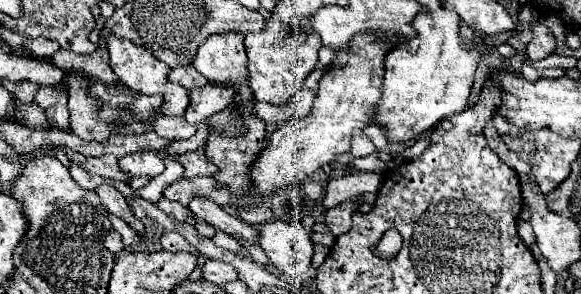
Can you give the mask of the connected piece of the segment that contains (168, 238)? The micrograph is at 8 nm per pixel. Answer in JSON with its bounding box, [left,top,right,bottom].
[161,232,201,256]

